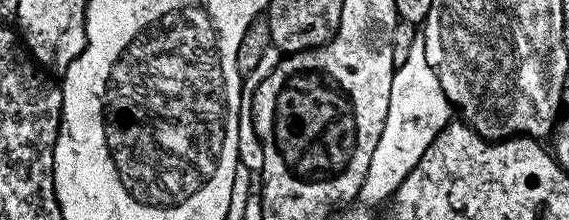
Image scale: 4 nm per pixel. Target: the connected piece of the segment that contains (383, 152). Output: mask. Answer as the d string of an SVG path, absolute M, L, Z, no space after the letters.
M416 38L405 63L395 68L390 81L390 105L386 113L386 125L382 125L382 137L374 145L374 154L370 157L370 169L366 169L366 181L362 181L359 193L361 200L369 204L391 200L398 185L422 161L422 153L430 149L434 137L453 118L454 108L449 103L430 61L426 61L426 49L423 38Z

